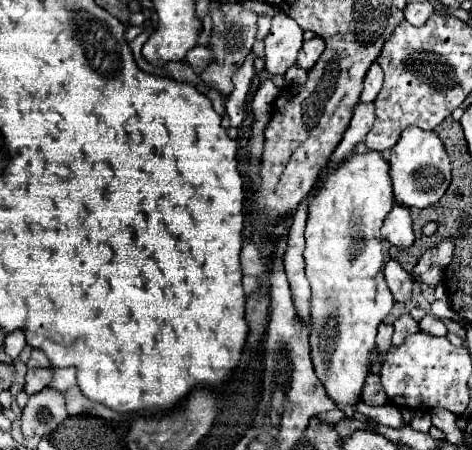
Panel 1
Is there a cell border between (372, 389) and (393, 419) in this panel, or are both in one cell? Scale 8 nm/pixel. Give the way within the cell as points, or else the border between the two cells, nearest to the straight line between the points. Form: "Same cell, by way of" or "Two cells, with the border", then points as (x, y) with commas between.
Two cells, with the border (360, 398), (362, 398), (362, 400), (367, 405), (375, 407), (382, 407), (383, 405), (389, 403)

